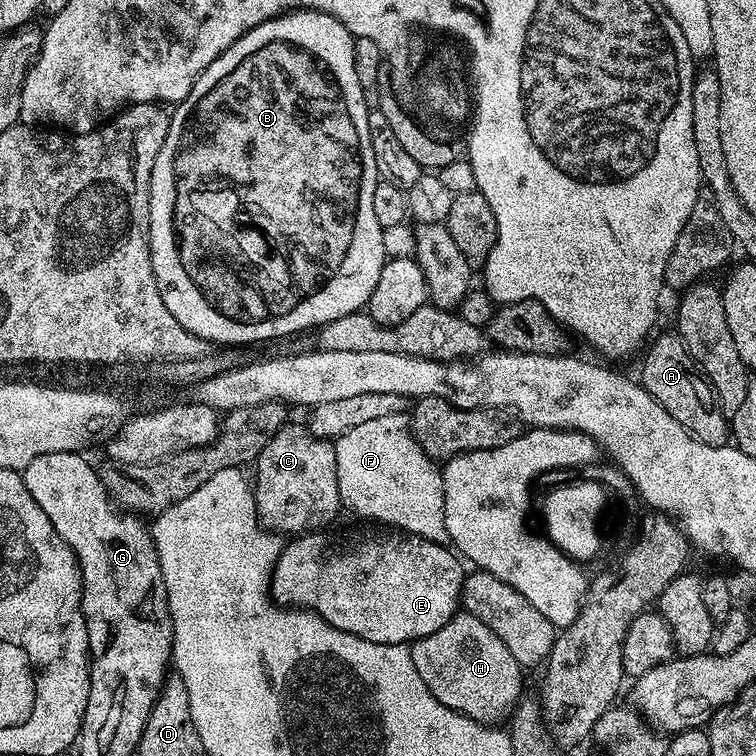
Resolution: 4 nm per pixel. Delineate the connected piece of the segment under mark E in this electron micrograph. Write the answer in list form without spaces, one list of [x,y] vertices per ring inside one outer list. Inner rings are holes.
[[[317,530],[307,534],[297,535],[295,538],[283,545],[280,550],[278,562],[272,568],[272,587],[270,595],[275,603],[290,608],[302,608],[317,612],[330,626],[338,630],[346,630],[346,634],[354,634],[358,638],[366,638],[366,642],[382,642],[383,644],[408,644],[426,638],[426,634],[434,634],[450,622],[450,618],[456,615],[461,607],[460,591],[464,585],[466,575],[465,565],[461,557],[457,555],[451,547],[443,544],[435,544],[421,536],[411,536],[409,532],[399,530],[376,530],[369,536],[360,536],[357,540],[348,540],[345,544],[339,544],[336,540],[331,540],[328,536],[323,536],[323,531]]]

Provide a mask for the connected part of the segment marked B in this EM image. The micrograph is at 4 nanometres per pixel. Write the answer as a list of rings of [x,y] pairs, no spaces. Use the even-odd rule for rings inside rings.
[[[293,10],[254,26],[242,38],[234,42],[194,82],[190,94],[175,105],[168,121],[168,133],[166,142],[162,142],[162,150],[154,162],[154,170],[150,178],[150,246],[152,247],[152,265],[158,282],[158,290],[162,294],[162,302],[166,302],[166,310],[182,322],[190,334],[198,334],[198,338],[207,340],[212,346],[244,346],[240,344],[256,344],[259,340],[272,340],[275,336],[292,336],[295,332],[315,330],[320,325],[330,322],[334,318],[342,318],[351,312],[361,311],[367,305],[370,294],[374,294],[374,286],[378,286],[378,274],[382,274],[382,266],[385,262],[385,254],[382,244],[383,228],[378,226],[378,218],[374,218],[374,186],[378,179],[376,163],[374,162],[374,149],[370,147],[370,122],[368,114],[369,104],[364,100],[362,86],[358,86],[358,70],[354,70],[354,37],[330,14],[325,12],[309,12],[307,10]]]

